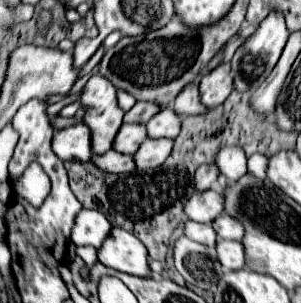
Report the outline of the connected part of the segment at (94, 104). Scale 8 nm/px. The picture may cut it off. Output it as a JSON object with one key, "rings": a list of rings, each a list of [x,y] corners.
{"rings":[[[92,75],[80,101],[86,107],[84,125],[88,125],[92,131],[92,151],[96,155],[110,151],[126,113],[116,103],[114,85],[102,75]]]}

